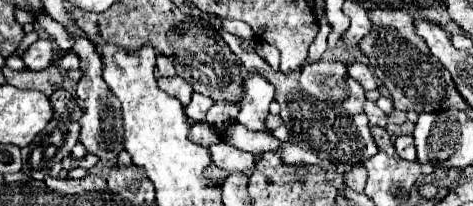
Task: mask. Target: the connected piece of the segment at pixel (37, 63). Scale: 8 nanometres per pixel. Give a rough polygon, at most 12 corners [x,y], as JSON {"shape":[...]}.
{"shape":[[37,40],[23,54],[29,70],[43,70],[53,62],[49,40]]}

